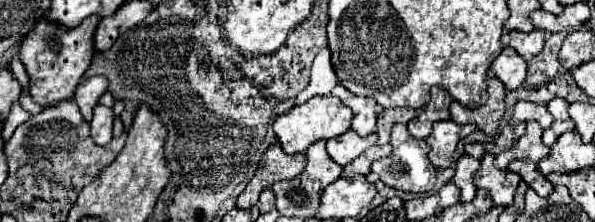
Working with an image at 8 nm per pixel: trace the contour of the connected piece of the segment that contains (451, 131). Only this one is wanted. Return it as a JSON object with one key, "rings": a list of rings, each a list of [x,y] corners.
{"rings":[[[437,121],[433,127],[433,133],[427,137],[427,143],[431,147],[429,161],[435,169],[445,169],[451,165],[451,155],[461,139],[461,125],[449,121]]]}

